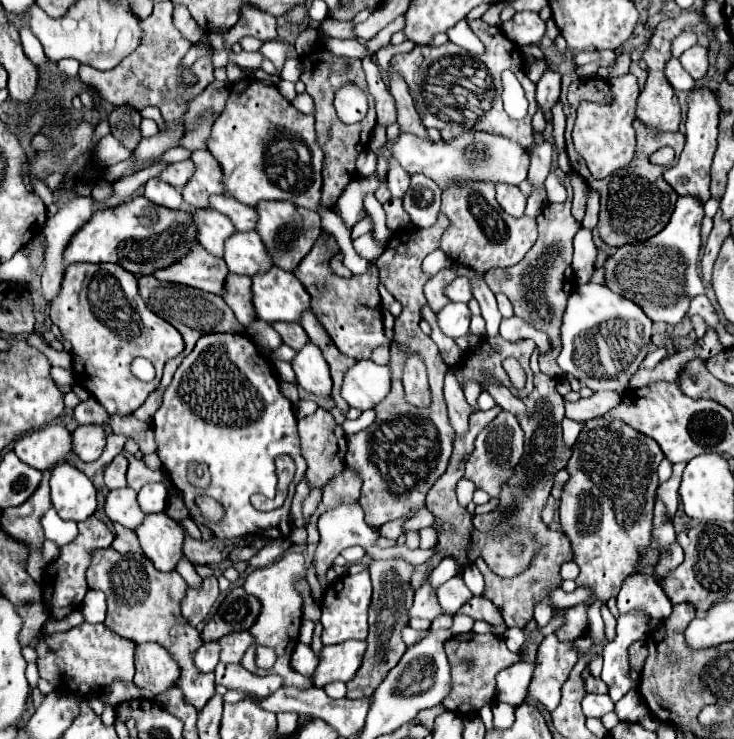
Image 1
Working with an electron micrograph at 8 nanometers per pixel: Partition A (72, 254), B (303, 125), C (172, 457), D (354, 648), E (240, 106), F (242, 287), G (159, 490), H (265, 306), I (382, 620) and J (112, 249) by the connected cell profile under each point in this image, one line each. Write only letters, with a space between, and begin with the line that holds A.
A J
B E
C
D
F
G
H
I

